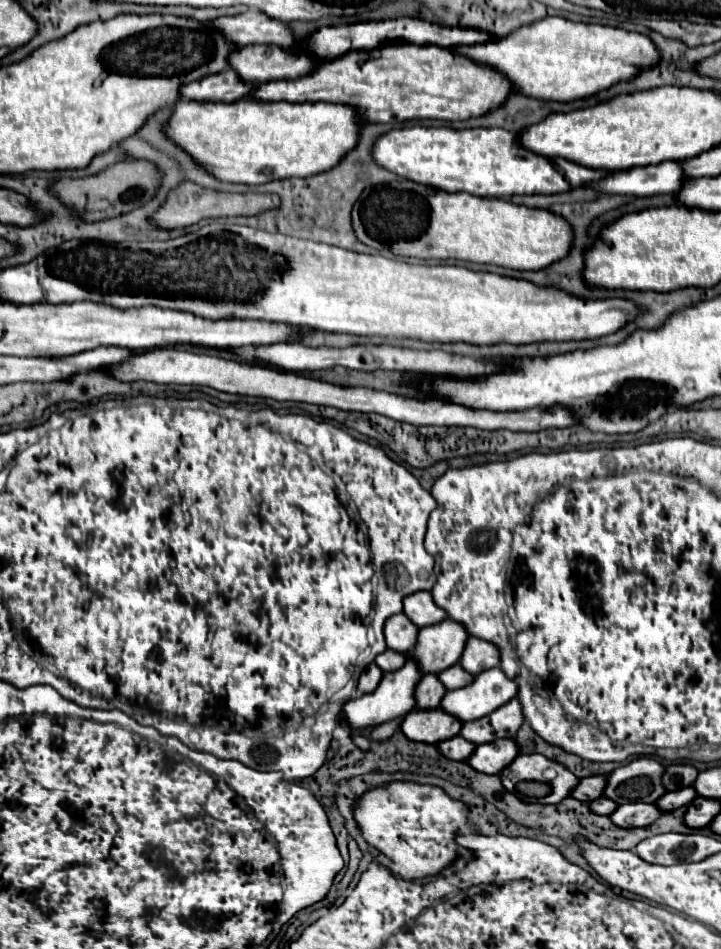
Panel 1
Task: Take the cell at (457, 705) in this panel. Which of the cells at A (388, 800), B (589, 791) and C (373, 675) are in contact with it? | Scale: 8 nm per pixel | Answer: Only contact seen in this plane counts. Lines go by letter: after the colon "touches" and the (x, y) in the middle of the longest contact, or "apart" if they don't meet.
A: apart
B: apart
C: apart

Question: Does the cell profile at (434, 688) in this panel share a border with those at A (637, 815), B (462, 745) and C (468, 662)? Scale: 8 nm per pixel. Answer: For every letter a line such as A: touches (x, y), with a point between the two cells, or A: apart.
A: apart
B: apart
C: apart

